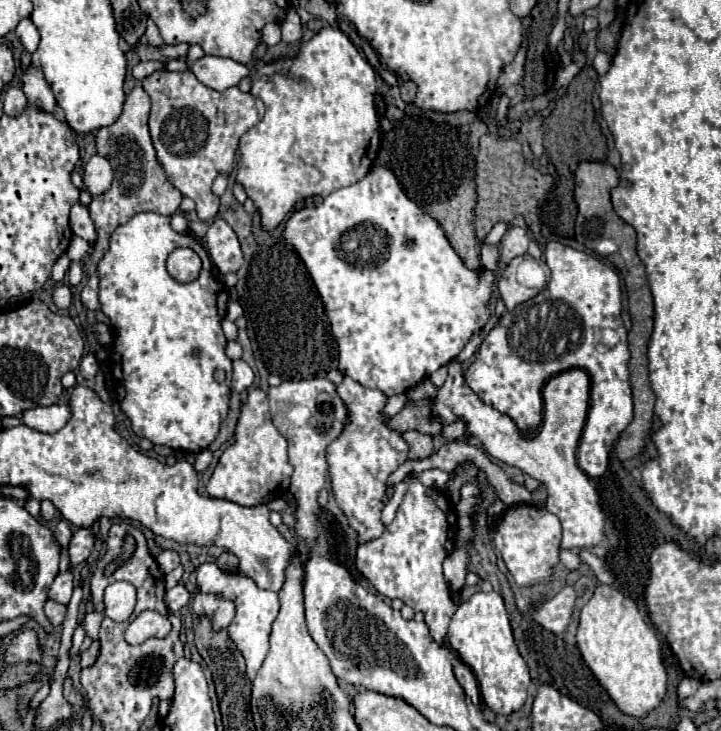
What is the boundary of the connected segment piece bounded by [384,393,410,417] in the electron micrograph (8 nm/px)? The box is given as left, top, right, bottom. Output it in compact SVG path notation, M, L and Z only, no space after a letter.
M402 393L402 395L394 395L394 397L388 399L388 403L386 403L386 407L384 407L384 415L392 417L392 415L396 415L400 409L404 409L408 403L410 403L408 395L404 395L404 393Z

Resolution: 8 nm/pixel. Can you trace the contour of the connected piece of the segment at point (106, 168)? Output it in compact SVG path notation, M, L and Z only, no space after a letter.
M94 155L84 167L84 185L90 195L104 193L112 183L112 167L106 157Z

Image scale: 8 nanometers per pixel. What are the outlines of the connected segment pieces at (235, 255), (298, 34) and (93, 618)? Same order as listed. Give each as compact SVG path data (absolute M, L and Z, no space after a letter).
M216 217L210 223L208 233L204 237L204 243L206 243L206 249L210 253L214 267L220 273L238 271L240 265L244 263L244 255L242 255L238 237L236 237L234 229L224 219Z
M290 9L284 23L282 23L282 39L286 43L294 43L294 41L300 41L302 39L302 21L300 21L300 15Z
M90 611L86 613L84 621L82 621L82 627L86 631L86 637L90 637L92 641L98 641L98 631L100 631L100 623L104 619L104 613L98 613L98 611Z

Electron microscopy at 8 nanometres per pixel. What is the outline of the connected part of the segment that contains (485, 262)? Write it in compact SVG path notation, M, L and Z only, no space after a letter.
M484 245L482 247L482 267L484 269L490 269L490 271L496 271L498 267L498 249L492 247L492 245Z

